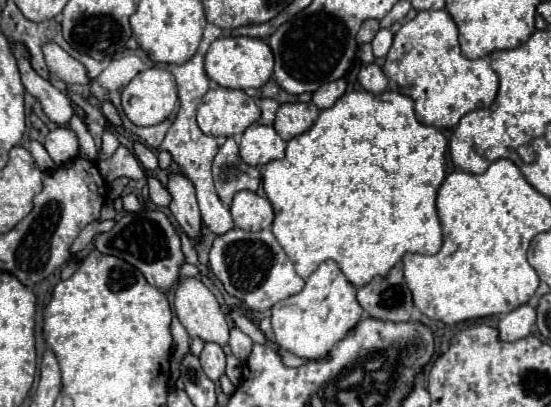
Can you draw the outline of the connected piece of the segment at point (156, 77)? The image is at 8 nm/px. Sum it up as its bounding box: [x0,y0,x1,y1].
[121,67,177,125]

